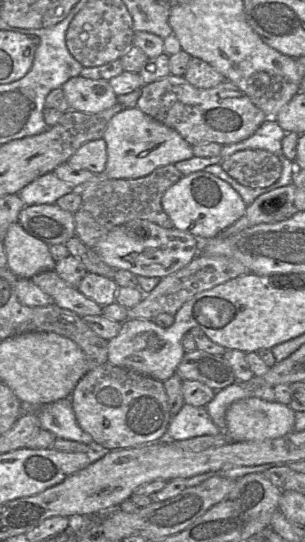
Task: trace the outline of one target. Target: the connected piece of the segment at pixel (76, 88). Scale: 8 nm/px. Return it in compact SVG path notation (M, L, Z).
M79 75L69 79L61 88L69 110L99 113L117 103L117 95L107 80L92 80Z

